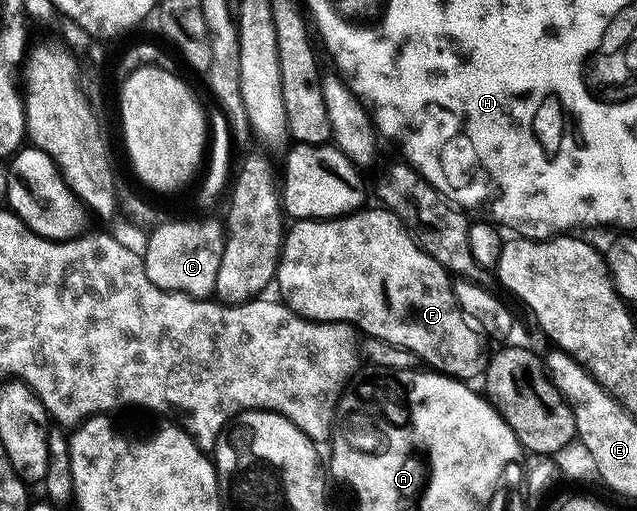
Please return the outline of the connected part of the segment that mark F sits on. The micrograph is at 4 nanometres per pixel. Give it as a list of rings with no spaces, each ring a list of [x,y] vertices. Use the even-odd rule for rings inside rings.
[[[367,207],[365,210],[352,212],[348,216],[333,220],[300,220],[291,223],[291,228],[289,225],[288,231],[284,236],[282,255],[279,259],[276,273],[276,285],[278,284],[278,288],[282,291],[283,296],[281,296],[281,299],[284,301],[286,307],[292,309],[297,316],[305,316],[307,320],[313,320],[315,322],[348,324],[358,330],[363,328],[368,335],[375,336],[375,341],[382,344],[395,344],[401,348],[412,350],[412,354],[416,354],[419,361],[431,369],[452,376],[455,380],[474,382],[477,376],[479,379],[485,373],[488,351],[486,352],[485,346],[482,345],[483,337],[480,335],[479,329],[471,321],[467,320],[461,306],[458,304],[458,299],[454,297],[451,273],[447,272],[445,268],[442,268],[440,262],[436,262],[434,256],[428,255],[423,248],[419,248],[418,241],[412,235],[411,229],[409,232],[402,225],[403,221],[399,217],[395,216],[393,212],[387,210],[385,207],[377,207]]]

